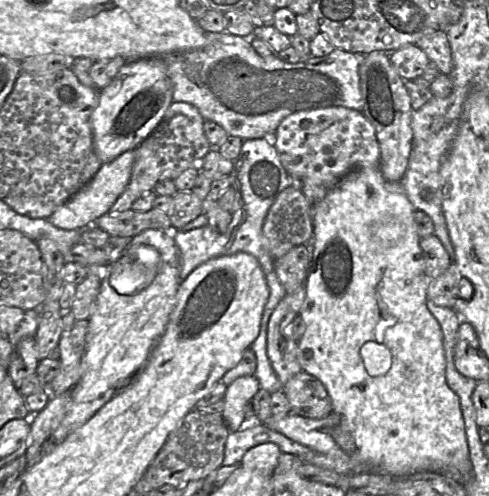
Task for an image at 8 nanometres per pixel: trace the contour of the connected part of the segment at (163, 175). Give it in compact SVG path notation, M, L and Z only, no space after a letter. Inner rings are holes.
M172 102L156 129L136 149L131 177L123 193L110 208L111 213L130 210L132 204L163 180L175 180L184 170L198 163L210 152L204 133L204 118L187 102Z

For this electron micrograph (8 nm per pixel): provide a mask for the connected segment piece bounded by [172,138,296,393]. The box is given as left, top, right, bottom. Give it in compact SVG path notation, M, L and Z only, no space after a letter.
M264 138L244 140L237 159L233 161L233 169L229 175L231 187L235 189L235 211L232 220L224 233L219 233L210 225L195 228L190 231L178 230L172 233L175 244L181 256L180 278L185 280L187 276L200 264L216 257L245 252L253 255L259 262L269 288L269 298L265 304L260 331L250 348L255 353L257 367L255 376L260 388L269 393L281 391L283 388L275 373L267 355L267 329L270 317L278 303L287 294L279 282L274 270L274 258L269 250L269 242L263 235L262 227L269 208L274 203L278 194L285 188L296 184L296 181L284 169L278 153L271 143Z

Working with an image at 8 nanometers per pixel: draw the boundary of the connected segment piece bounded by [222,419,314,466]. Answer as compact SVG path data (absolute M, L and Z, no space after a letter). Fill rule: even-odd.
M247 419L246 424L240 430L230 431L228 434L222 465L239 464L249 449L263 443L275 443L282 453L296 456L314 451L277 431L269 429L258 419Z

